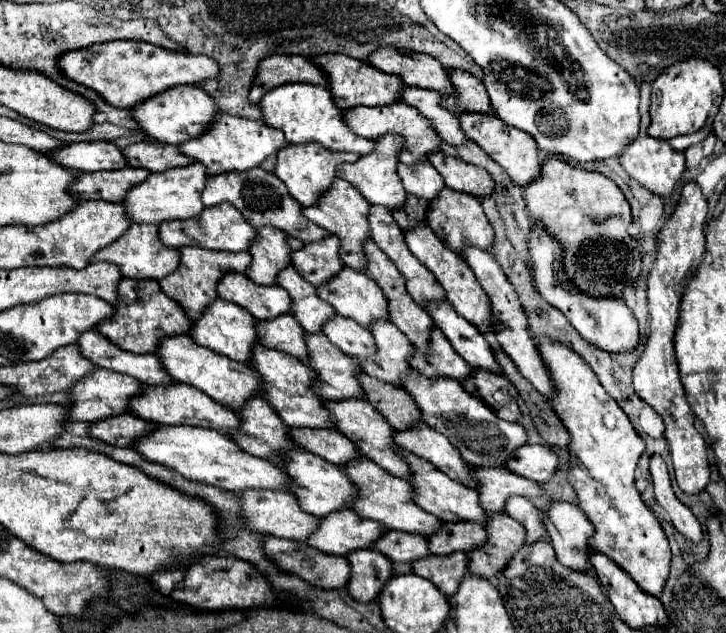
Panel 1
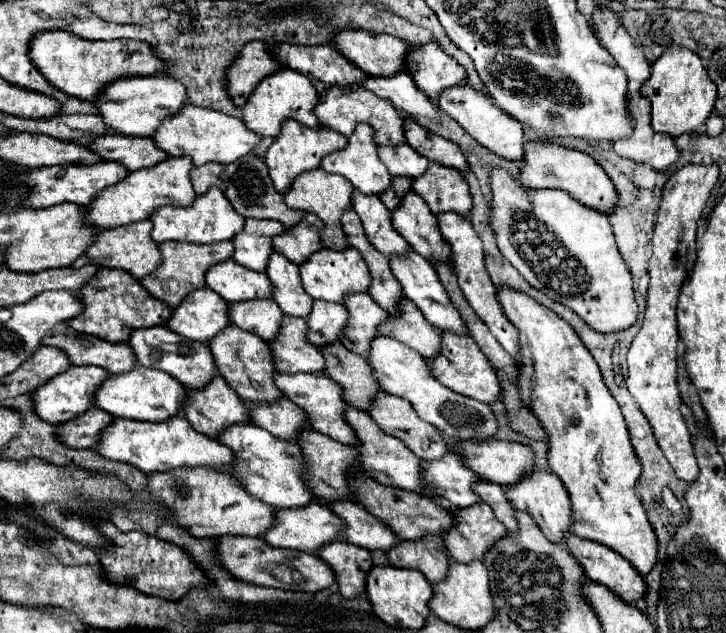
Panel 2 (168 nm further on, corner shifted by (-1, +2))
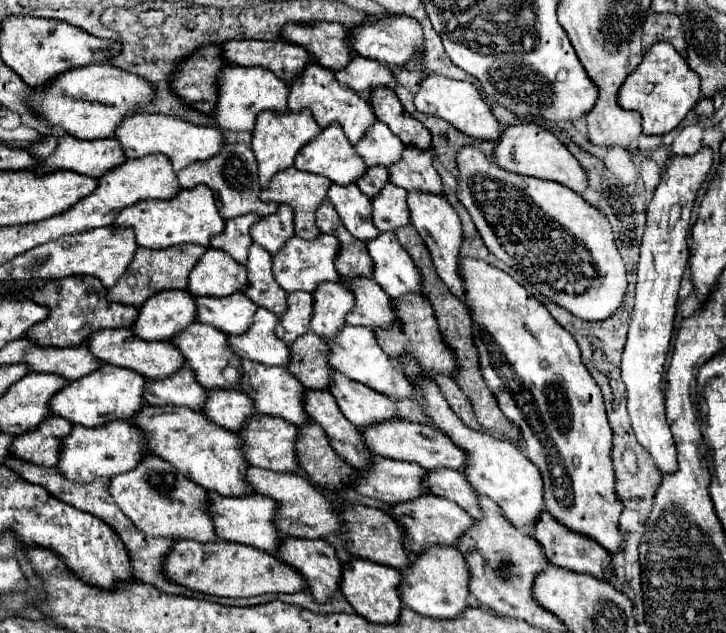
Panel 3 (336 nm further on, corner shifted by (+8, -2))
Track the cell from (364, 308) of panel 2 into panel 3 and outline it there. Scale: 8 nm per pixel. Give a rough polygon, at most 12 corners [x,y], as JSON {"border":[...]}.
{"border":[[342,283],[312,291],[310,329],[320,337],[342,327],[354,295]]}

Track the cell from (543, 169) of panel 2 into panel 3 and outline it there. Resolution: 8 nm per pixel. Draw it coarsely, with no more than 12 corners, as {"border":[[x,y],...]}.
{"border":[[506,127],[494,159],[580,195],[588,177],[548,129]]}

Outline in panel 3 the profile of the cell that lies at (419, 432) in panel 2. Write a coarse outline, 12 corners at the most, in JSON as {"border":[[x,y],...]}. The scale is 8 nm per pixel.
{"border":[[330,377],[342,415],[356,427],[396,417],[388,397]]}

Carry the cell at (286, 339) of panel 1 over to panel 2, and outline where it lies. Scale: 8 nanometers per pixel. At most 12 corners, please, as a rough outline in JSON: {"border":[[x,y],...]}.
{"border":[[273,299],[231,305],[231,323],[273,341],[283,311]]}

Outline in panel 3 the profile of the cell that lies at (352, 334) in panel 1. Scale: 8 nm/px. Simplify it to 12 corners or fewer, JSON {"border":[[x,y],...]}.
{"border":[[288,293],[276,337],[294,343],[310,329],[312,295]]}

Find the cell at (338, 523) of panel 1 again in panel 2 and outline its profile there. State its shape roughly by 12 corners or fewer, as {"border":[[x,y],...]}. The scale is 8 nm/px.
{"border":[[315,501],[279,509],[279,527],[263,539],[317,553],[337,541],[345,521]]}

